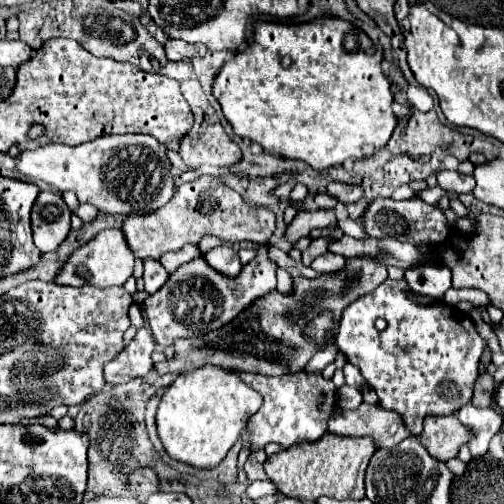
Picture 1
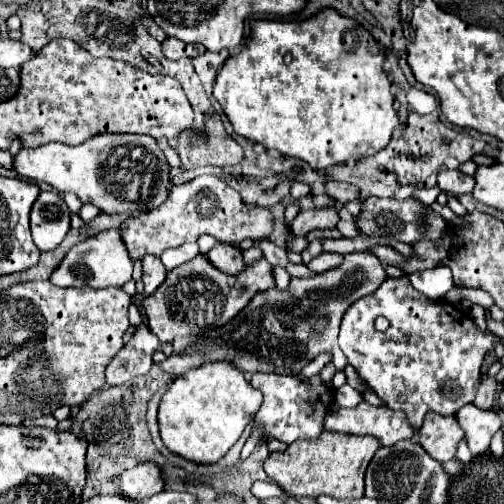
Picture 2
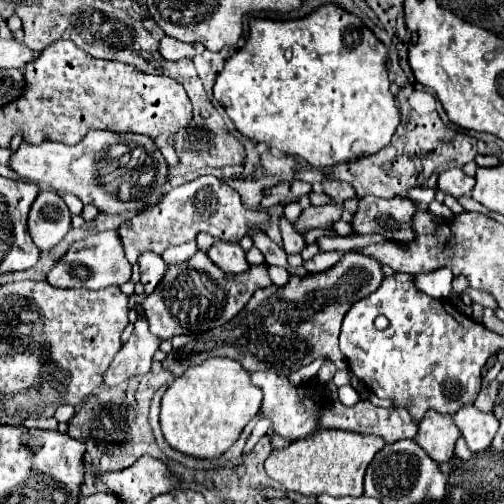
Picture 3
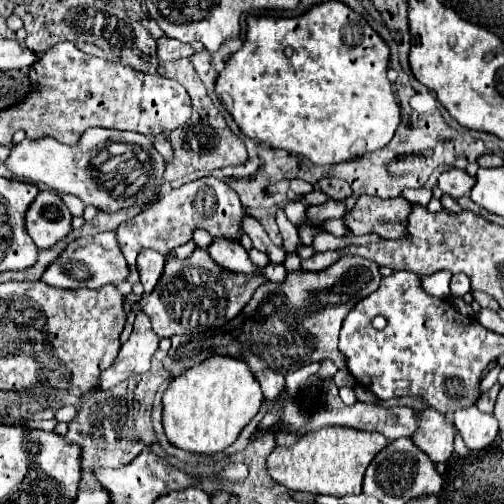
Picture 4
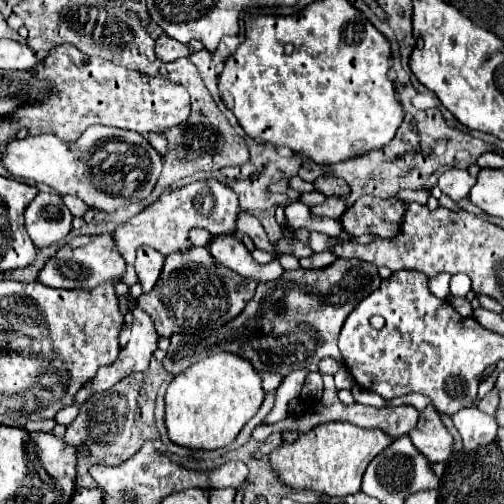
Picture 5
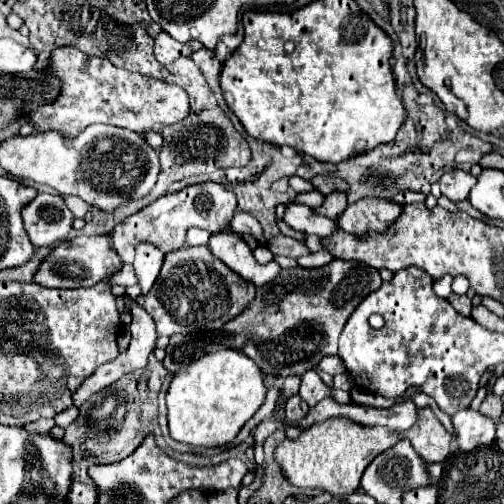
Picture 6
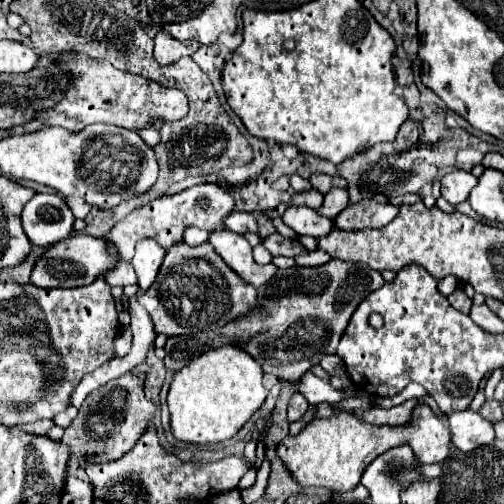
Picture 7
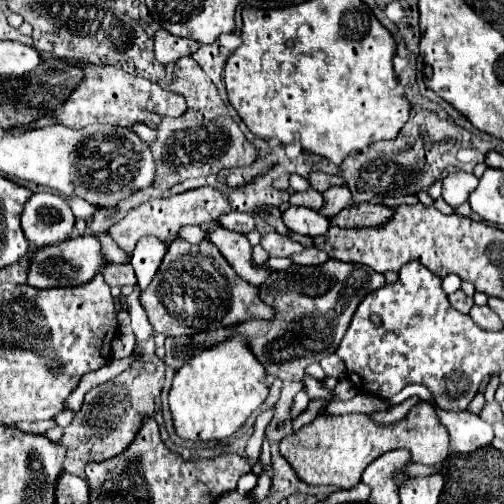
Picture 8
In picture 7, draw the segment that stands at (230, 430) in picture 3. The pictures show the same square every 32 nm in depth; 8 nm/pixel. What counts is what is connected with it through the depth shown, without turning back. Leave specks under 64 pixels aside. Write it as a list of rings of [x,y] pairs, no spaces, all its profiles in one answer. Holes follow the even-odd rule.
[[[226,344],[216,352],[204,352],[188,362],[174,374],[168,392],[170,430],[174,438],[196,446],[208,446],[236,436],[268,396],[262,376],[260,364],[234,344]]]

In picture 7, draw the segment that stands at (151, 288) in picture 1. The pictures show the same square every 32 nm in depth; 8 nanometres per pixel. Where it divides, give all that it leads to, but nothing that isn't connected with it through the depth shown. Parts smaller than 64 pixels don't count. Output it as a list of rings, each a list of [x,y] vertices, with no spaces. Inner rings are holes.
[[[140,240],[140,244],[136,244],[136,254],[134,254],[132,266],[136,270],[138,286],[142,292],[146,292],[152,286],[160,266],[162,266],[164,254],[166,252],[160,248],[160,244],[152,244],[152,240]]]

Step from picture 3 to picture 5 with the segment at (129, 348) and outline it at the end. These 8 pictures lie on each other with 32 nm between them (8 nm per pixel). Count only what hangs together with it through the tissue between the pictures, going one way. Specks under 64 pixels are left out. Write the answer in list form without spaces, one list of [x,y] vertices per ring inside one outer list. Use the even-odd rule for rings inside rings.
[[[134,308],[132,314],[134,314],[134,324],[128,344],[120,350],[118,358],[108,368],[100,368],[100,376],[96,376],[96,384],[92,384],[88,392],[80,392],[76,404],[82,404],[88,396],[96,392],[104,392],[112,388],[116,382],[130,376],[132,372],[148,370],[150,358],[158,348],[158,336],[156,330],[152,328],[152,318],[144,310]]]

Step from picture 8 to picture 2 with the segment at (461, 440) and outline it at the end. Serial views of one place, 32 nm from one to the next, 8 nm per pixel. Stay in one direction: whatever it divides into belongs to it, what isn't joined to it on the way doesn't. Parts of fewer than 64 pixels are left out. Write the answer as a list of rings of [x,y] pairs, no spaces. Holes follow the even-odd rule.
[[[474,404],[460,408],[458,414],[456,414],[456,420],[464,428],[468,448],[474,456],[484,454],[488,450],[492,436],[502,426],[500,416],[494,410],[480,410]]]

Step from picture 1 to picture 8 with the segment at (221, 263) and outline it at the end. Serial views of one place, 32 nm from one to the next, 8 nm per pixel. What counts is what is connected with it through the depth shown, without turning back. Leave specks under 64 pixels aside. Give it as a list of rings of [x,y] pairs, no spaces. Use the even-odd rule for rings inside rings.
[[[216,228],[214,232],[210,232],[208,238],[240,278],[248,280],[254,286],[260,286],[266,282],[266,278],[270,276],[270,268],[254,266],[250,242],[246,240],[244,234],[238,234],[226,228]]]

